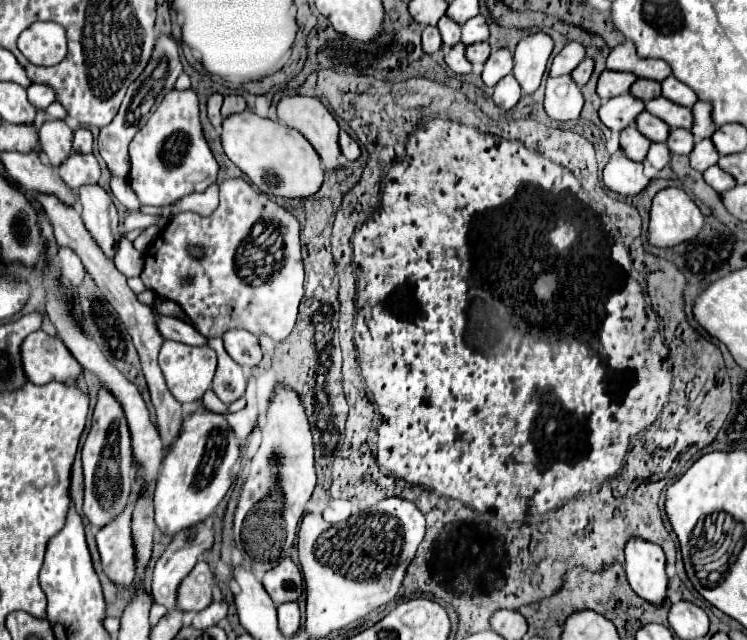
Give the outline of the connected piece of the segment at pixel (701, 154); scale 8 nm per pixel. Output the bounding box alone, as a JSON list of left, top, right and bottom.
[690,138,720,172]

